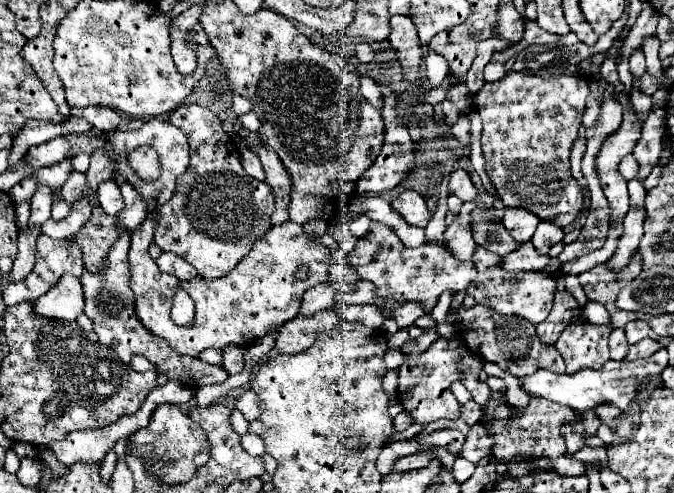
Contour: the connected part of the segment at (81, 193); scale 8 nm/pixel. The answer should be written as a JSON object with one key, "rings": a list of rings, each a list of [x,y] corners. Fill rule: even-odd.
{"rings":[[[72,172],[68,176],[68,180],[64,182],[62,186],[62,196],[64,200],[72,206],[76,200],[82,200],[82,198],[88,198],[90,202],[94,200],[92,196],[92,190],[86,186],[86,176],[82,172]]]}

